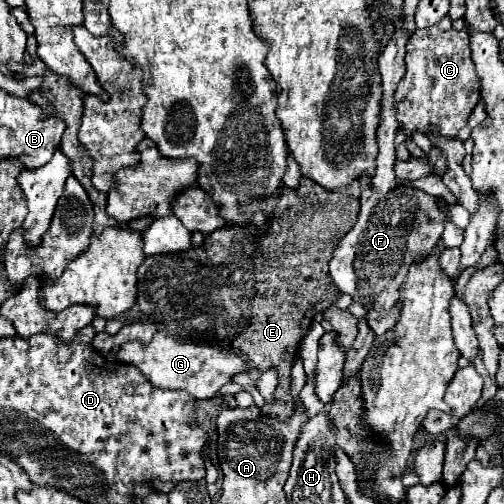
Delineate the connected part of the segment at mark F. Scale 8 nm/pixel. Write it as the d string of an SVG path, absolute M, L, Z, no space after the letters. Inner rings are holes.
M411 184L395 186L389 192L379 192L375 188L363 188L361 198L359 198L359 202L361 202L359 218L357 218L355 226L345 234L345 238L341 238L341 242L337 244L337 248L333 252L333 258L329 262L329 274L331 274L337 290L341 290L345 294L353 294L353 300L379 300L373 306L377 310L391 308L399 300L399 288L409 272L409 266L413 262L421 262L437 246L437 238L441 238L441 234L443 234L443 222L451 220L459 228L465 228L469 224L469 212L461 204L451 206L449 212L443 214L439 210L439 200L441 198L431 196Z

